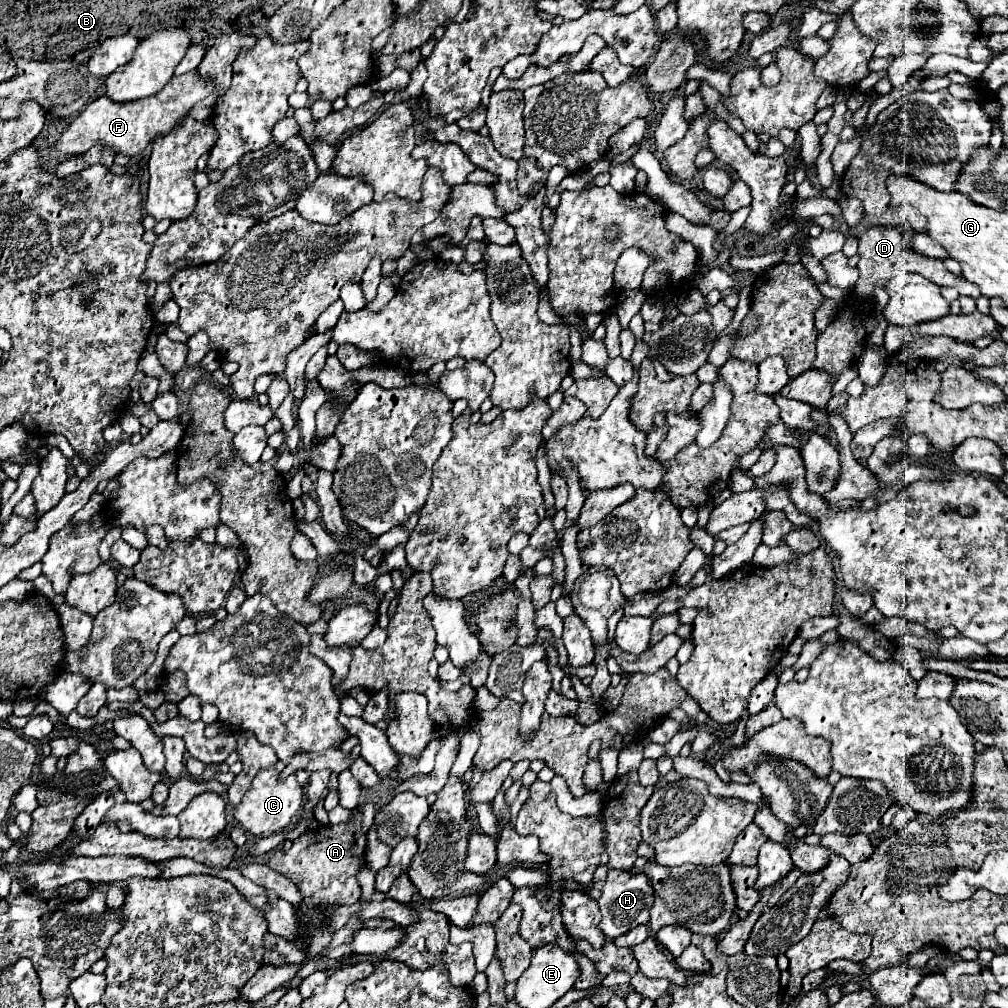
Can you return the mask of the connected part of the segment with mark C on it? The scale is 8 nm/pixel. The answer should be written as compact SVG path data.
M268 768L260 770L254 776L240 804L234 806L234 818L246 832L254 836L270 836L284 830L292 822L292 818L302 812L302 806L304 806L304 788L298 784L296 776L288 776L286 780L280 782L276 770Z

